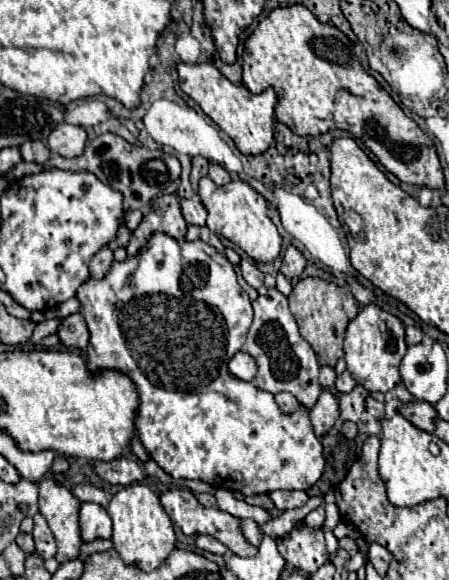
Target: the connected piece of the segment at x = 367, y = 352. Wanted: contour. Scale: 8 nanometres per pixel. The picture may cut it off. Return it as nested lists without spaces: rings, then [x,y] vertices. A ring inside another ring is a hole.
[[[376,305],[360,307],[358,315],[348,323],[344,337],[346,367],[356,379],[356,383],[366,387],[368,391],[382,391],[382,393],[390,391],[396,383],[400,383],[398,365],[404,355],[406,355],[406,343],[402,321]]]

